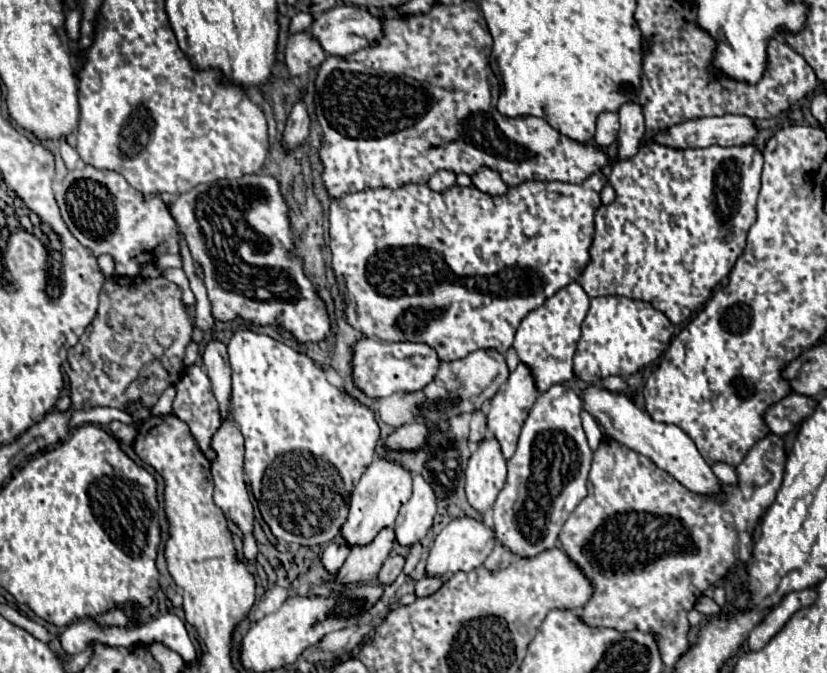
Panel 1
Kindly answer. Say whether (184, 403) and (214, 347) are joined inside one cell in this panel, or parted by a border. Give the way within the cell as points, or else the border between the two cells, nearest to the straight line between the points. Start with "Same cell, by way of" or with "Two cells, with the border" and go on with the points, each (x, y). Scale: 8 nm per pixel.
Two cells, with the border (200, 363), (206, 370), (206, 373), (208, 374), (210, 381), (212, 382), (212, 391), (214, 392), (215, 398), (218, 400), (221, 418), (223, 418)

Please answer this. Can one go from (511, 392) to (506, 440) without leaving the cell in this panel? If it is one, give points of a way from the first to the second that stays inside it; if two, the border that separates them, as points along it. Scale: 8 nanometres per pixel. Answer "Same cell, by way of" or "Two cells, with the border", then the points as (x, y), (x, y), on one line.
Same cell, by way of (501, 417)

